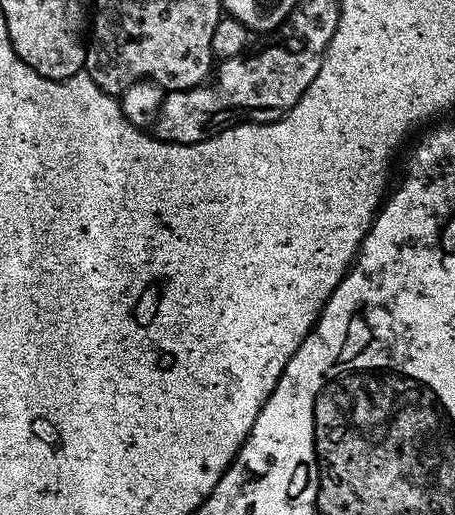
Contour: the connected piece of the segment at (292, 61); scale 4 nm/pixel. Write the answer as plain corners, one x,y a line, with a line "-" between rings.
270,42
254,55
218,62
208,81
164,96
155,118
156,138
164,143
198,143
214,134
215,129
242,120
270,123
281,119
303,97
307,85
315,81
324,56
295,57
293,53
285,53
285,47

